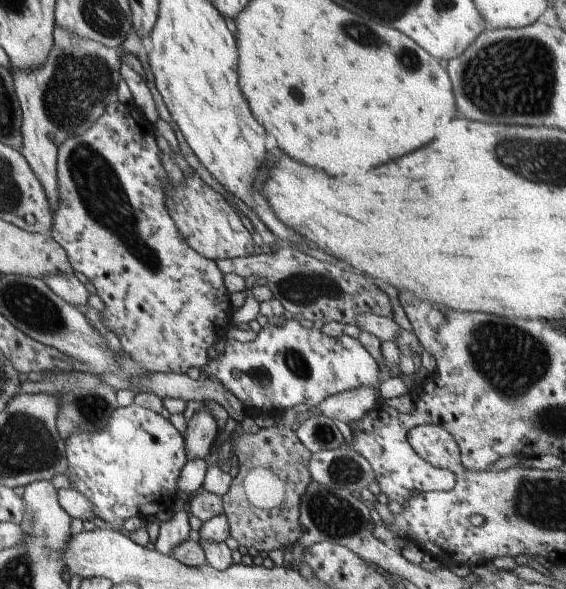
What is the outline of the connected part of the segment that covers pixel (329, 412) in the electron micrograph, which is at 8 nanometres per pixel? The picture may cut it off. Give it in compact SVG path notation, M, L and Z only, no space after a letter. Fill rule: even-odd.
M360 386L360 388L328 397L317 407L318 412L330 418L331 421L340 420L348 423L368 414L378 401L379 392L368 386Z

